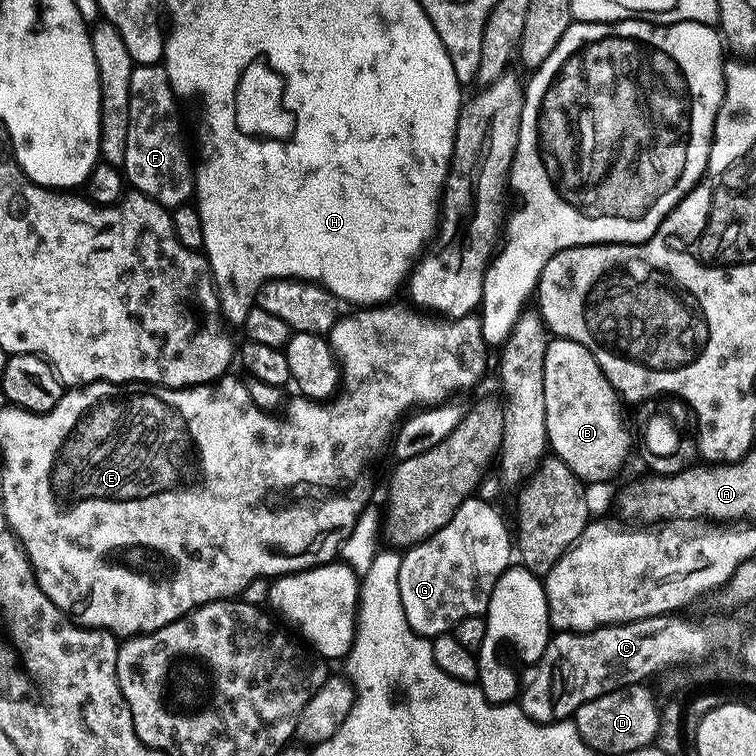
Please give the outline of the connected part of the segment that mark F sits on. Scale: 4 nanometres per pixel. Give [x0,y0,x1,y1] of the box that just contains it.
[122,63,196,208]

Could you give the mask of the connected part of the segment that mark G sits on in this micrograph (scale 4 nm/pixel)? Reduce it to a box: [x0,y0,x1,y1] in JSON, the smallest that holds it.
[398,498,514,638]

